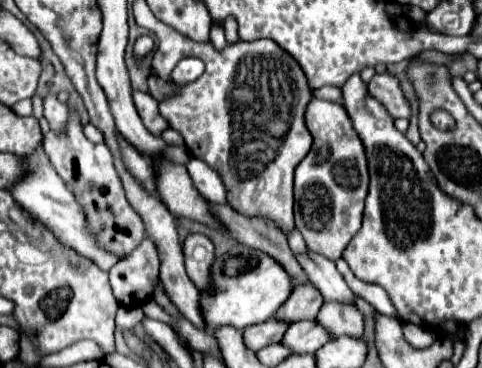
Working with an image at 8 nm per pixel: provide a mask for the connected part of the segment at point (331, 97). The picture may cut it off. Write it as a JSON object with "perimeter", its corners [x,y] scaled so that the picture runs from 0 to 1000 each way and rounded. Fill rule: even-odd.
{"perimeter":[[[664,236],[664,242],[651,242],[651,264],[656,269],[676,269],[676,274],[705,274],[710,269],[710,247],[705,236]]]}

